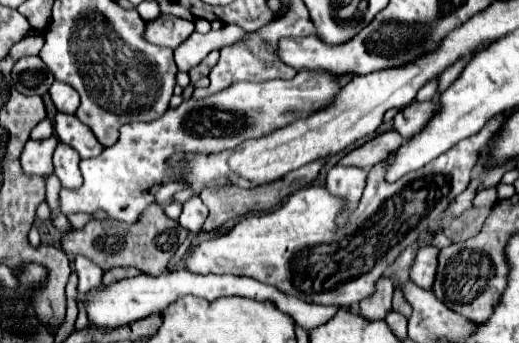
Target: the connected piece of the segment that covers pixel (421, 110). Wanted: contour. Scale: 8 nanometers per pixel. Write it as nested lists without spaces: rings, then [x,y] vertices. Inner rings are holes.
[[[437,97],[429,101],[413,101],[407,107],[403,107],[397,115],[395,115],[395,131],[399,131],[405,139],[413,137],[413,133],[419,133],[419,129],[423,129],[429,123],[429,117],[433,117],[433,109],[437,107]]]

